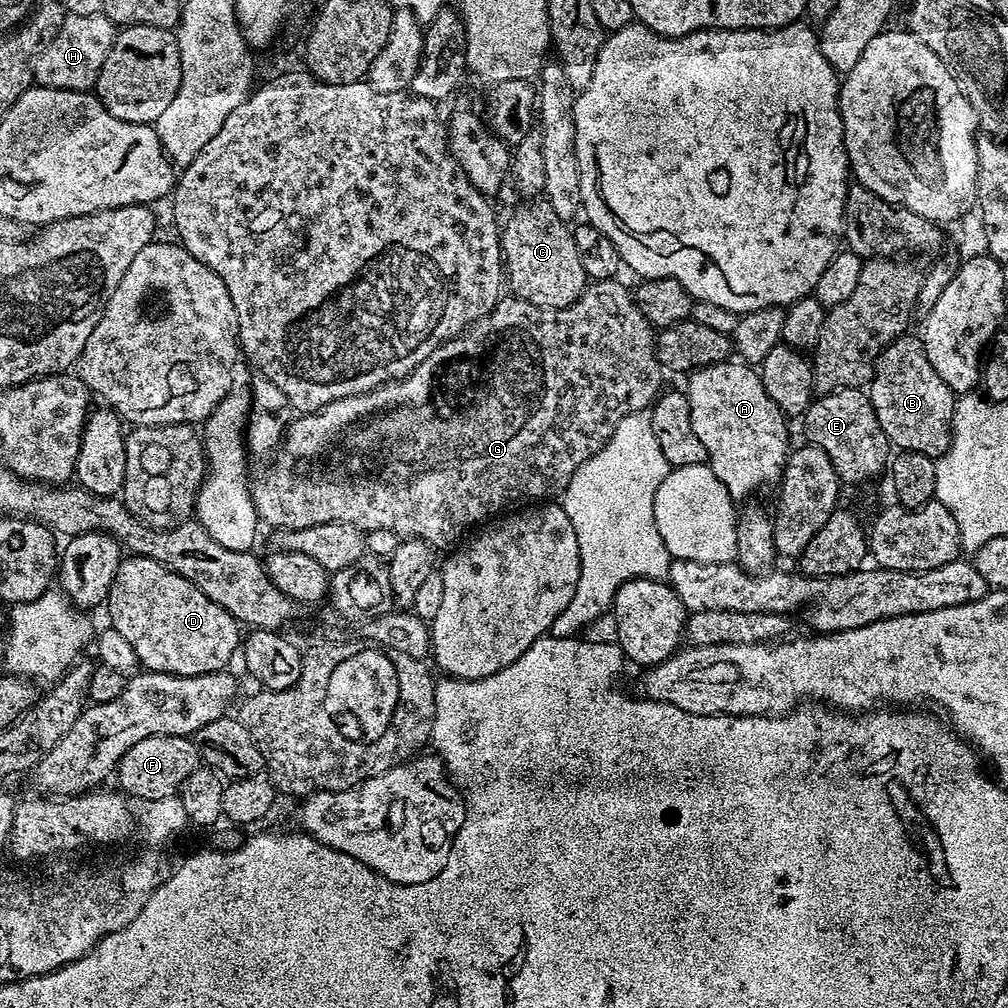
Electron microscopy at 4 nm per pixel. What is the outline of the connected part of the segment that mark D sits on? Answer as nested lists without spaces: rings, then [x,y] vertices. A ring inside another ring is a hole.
[[[132,554],[121,559],[111,604],[111,627],[134,646],[139,663],[150,672],[175,676],[223,672],[242,644],[241,625],[225,608],[206,598],[196,584],[145,556]]]

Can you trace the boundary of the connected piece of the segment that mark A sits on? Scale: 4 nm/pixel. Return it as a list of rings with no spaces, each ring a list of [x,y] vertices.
[[[743,362],[732,363],[715,364],[691,373],[686,395],[692,407],[694,432],[706,446],[711,468],[732,496],[741,498],[785,475],[790,457],[789,421],[766,392],[759,371]]]

